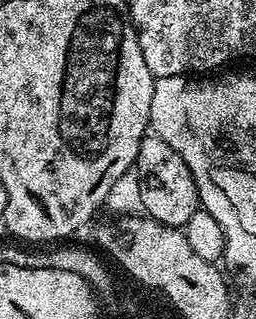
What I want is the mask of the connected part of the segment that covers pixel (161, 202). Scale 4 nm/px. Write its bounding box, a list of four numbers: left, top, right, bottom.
[136,134,199,228]

